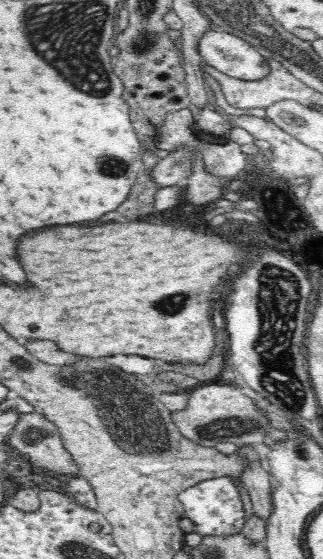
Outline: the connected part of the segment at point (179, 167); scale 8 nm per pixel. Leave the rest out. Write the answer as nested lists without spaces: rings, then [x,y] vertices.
[[[190,151],[164,153],[160,161],[150,168],[150,179],[158,188],[167,186],[182,187],[190,174]]]

